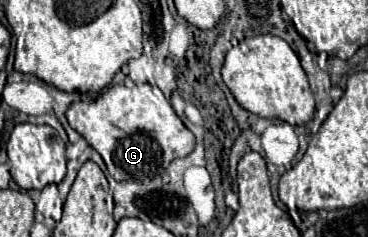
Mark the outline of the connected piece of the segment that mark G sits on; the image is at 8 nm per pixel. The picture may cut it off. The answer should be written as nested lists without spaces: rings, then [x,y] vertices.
[[[151,84],[111,86],[95,100],[71,104],[67,120],[101,154],[115,180],[147,182],[163,174],[171,160],[185,158],[195,148],[193,132],[175,114],[163,92]]]

